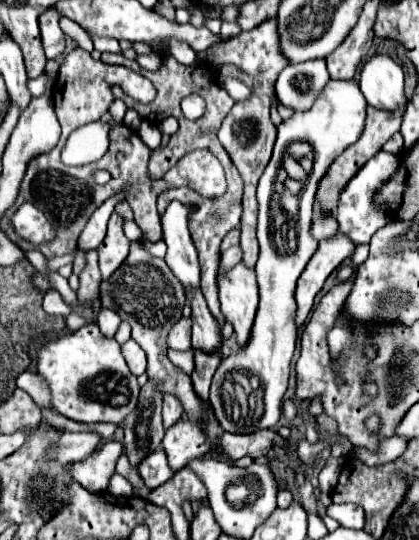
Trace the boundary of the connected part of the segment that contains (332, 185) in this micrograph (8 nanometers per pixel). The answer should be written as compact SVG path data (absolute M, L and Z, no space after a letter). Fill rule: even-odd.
M368 106L362 136L350 148L346 148L346 152L342 152L342 156L338 156L338 160L334 160L334 164L330 164L330 168L326 170L326 178L322 178L318 184L318 196L316 196L314 208L326 208L326 212L334 212L334 208L338 206L338 194L342 192L342 188L346 188L346 184L356 176L356 172L376 152L382 150L382 146L392 138L392 134L396 134L400 130L400 124L402 124L402 112L384 112L384 110L376 110L376 108Z

